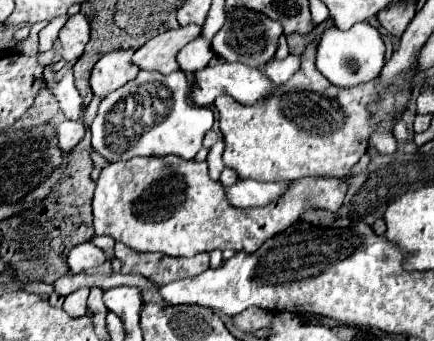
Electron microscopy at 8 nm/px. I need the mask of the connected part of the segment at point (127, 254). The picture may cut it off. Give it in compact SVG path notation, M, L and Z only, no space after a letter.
M117 242L115 256L121 260L123 274L141 274L159 288L183 278L195 278L209 268L209 254L197 254L191 258L173 258L163 254L141 254L129 246Z

